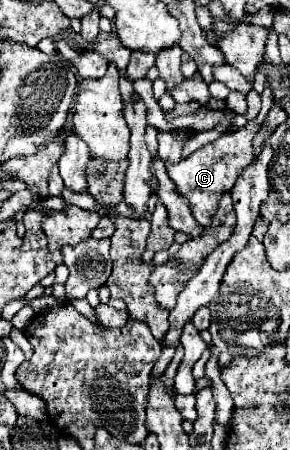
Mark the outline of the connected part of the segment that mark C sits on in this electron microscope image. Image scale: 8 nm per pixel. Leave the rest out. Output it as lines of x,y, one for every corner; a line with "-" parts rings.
259,116
251,122
247,122
243,128
223,132
215,142
195,150
185,160
181,160
177,164
165,164
169,178
177,186
177,192
189,200
191,212
193,212
195,220
201,226
211,224
211,216
215,214
215,208
217,208
217,202
219,202
221,194
229,192
233,188
233,184
235,184
237,176
241,174
241,170
247,164
251,164
251,160
255,158
253,138
255,138
257,132
259,132

